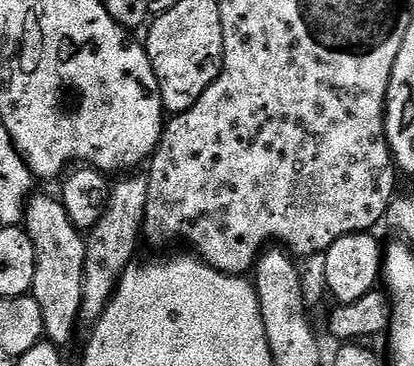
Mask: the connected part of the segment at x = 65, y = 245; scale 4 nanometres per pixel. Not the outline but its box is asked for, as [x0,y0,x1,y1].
[23,192,86,348]

